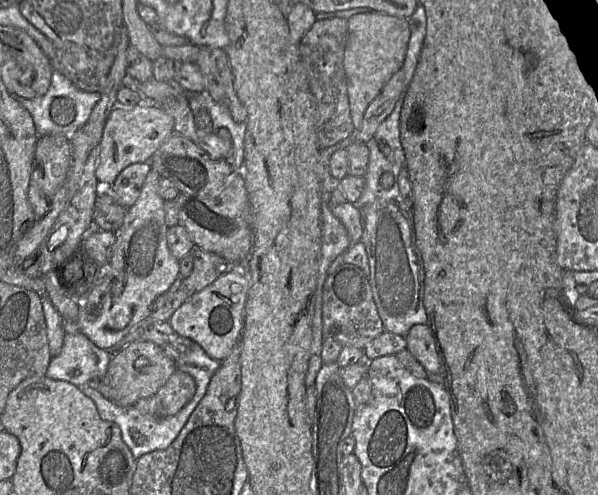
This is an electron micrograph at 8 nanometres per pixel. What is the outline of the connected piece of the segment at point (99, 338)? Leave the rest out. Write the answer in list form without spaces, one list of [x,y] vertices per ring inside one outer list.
[[[151,169],[142,186],[137,201],[128,208],[124,221],[115,234],[110,260],[100,265],[88,293],[77,298],[79,314],[74,323],[65,322],[65,332],[79,330],[97,347],[110,350],[137,324],[148,318],[154,300],[168,292],[173,282],[180,276],[179,260],[170,252],[167,244],[164,200],[159,195],[160,175]]]

